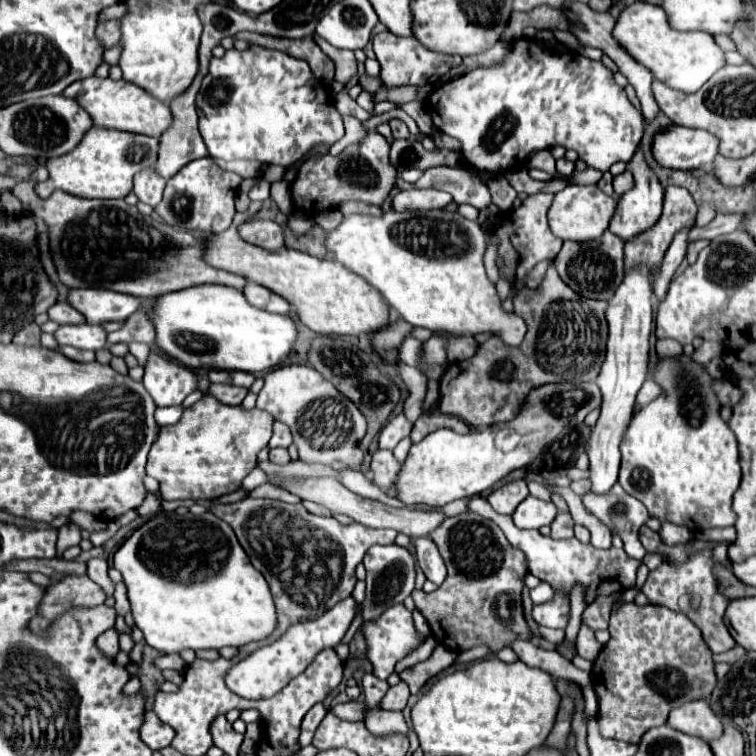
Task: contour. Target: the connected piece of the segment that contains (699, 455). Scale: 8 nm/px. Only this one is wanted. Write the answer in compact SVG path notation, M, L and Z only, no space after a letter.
M665 356L649 372L649 380L661 386L661 394L637 410L621 442L621 470L619 484L623 490L645 504L651 516L673 524L683 524L693 530L713 526L733 526L735 514L731 512L733 494L741 482L739 450L735 434L721 418L721 402L713 390L713 376L707 368L693 360L693 356Z

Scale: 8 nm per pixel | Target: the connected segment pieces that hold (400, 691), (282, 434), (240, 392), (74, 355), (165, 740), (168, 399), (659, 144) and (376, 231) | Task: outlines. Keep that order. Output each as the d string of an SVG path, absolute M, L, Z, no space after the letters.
M399 682L397 686L391 686L389 692L383 696L381 708L383 710L403 710L409 700L409 688L405 682Z
M275 422L273 424L273 436L271 436L271 448L277 448L277 446L281 446L281 448L289 448L289 444L291 444L291 432L289 432L289 428L283 424L283 422Z
M211 384L209 392L223 404L231 404L231 406L239 406L243 402L243 398L249 394L247 388L239 388L239 386L231 386L231 384Z
M61 346L59 352L65 354L67 358L71 358L71 360L75 360L75 362L93 362L95 360L95 352L87 352L87 350L71 348L71 346Z
M145 712L143 718L143 726L139 728L141 740L151 748L151 750L161 750L165 746L171 744L175 732L171 730L171 726L159 722L159 718L153 712Z
M153 350L145 364L143 386L157 406L179 406L191 392L197 390L197 374L181 362Z
M669 126L655 134L653 156L661 166L675 170L709 168L717 156L719 138L705 130Z
M389 210L381 216L349 214L335 228L325 232L325 248L333 260L353 270L375 286L387 300L387 304L411 326L423 326L433 332L463 332L481 334L495 332L505 344L517 346L525 336L525 322L515 314L507 314L501 308L501 300L495 286L489 282L483 266L485 232L479 222L461 218L457 212L427 210L427 212L395 212Z

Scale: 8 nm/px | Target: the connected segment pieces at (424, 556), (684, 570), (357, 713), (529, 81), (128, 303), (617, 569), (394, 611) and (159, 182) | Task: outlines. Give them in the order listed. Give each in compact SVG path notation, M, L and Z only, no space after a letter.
M415 538L415 548L417 548L417 560L419 566L423 568L427 580L431 580L435 586L441 586L447 574L445 562L439 556L439 550L431 538Z
M695 550L689 554L689 558L681 564L673 564L669 560L663 560L659 568L651 570L641 592L649 598L651 604L667 606L673 612L687 614L687 618L701 630L705 644L713 652L727 652L737 642L729 634L729 628L725 626L725 610L729 606L729 598L719 590L719 578L713 574L715 568L713 550Z
M347 702L347 704L337 704L329 708L329 712L335 712L343 720L363 720L363 704L361 702Z
M521 38L497 68L471 70L435 90L427 102L433 126L461 142L463 160L479 172L509 172L519 164L519 150L545 150L557 142L579 152L587 166L607 172L615 162L629 162L641 136L643 116L615 84L613 72L577 52L551 52Z
M103 288L71 290L67 300L89 320L89 324L125 322L141 306L141 298Z
M471 498L469 500L469 510L493 520L507 536L507 540L511 542L511 546L519 548L529 564L529 572L545 582L549 582L555 590L561 592L569 592L573 588L573 584L583 584L587 586L587 604L591 604L599 594L611 594L611 592L621 592L625 588L629 588L635 582L635 572L639 568L639 562L629 558L625 554L625 550L617 550L617 548L609 548L609 550L597 550L591 544L581 544L577 538L569 538L569 540L553 540L549 536L541 536L539 530L519 530L511 516L501 516L497 512L491 510L489 502L485 498Z
M403 604L389 608L375 621L363 623L361 630L367 640L367 658L375 666L375 676L381 680L419 642L411 612Z
M143 170L135 176L135 188L133 192L137 194L137 198L149 206L157 206L161 202L163 196L163 188L165 188L165 180L157 176L157 172L151 170Z

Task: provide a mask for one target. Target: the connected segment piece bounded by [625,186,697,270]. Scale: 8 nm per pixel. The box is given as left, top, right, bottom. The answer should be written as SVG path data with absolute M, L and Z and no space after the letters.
M667 186L665 188L665 202L663 202L663 214L661 218L655 222L655 226L647 228L643 234L637 234L635 238L625 242L625 264L627 266L635 266L637 262L647 262L651 270L655 270L655 266L659 266L659 262L663 260L665 250L669 248L669 244L673 242L673 234L677 234L683 228L691 228L695 226L695 216L697 216L697 206L691 198L691 194L681 188L681 186Z

